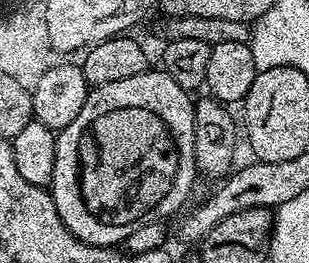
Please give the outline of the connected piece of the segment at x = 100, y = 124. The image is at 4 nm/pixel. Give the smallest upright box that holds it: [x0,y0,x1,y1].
[51,67,199,247]

